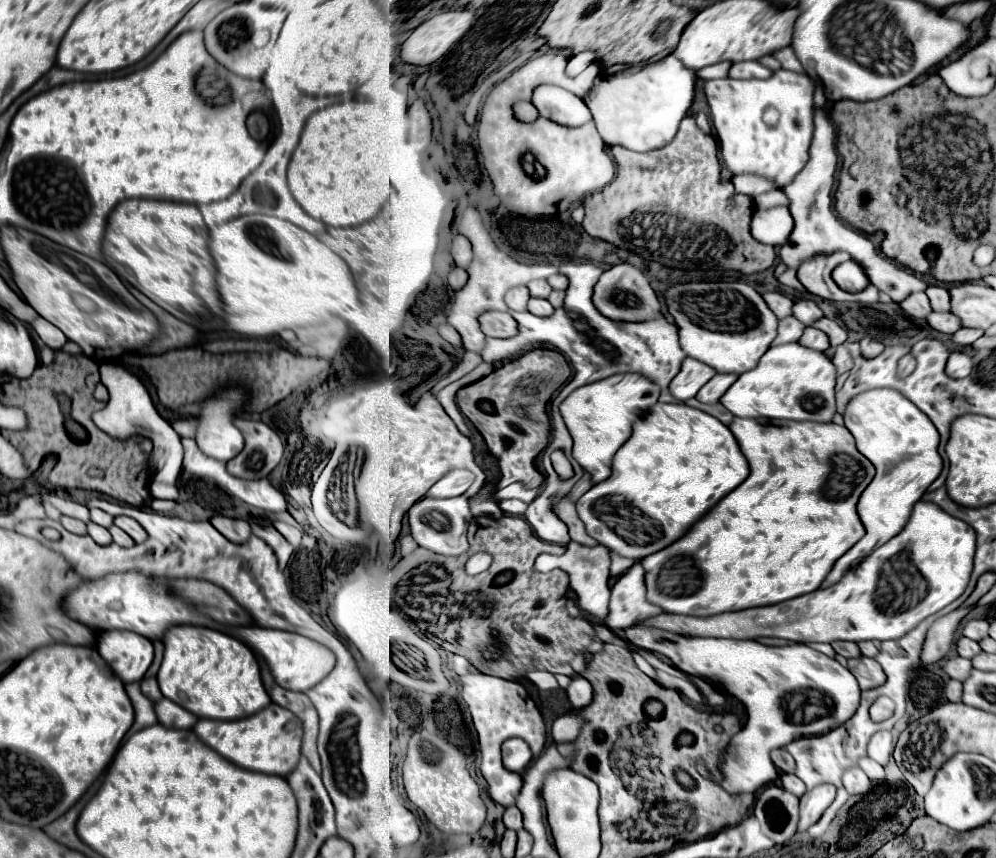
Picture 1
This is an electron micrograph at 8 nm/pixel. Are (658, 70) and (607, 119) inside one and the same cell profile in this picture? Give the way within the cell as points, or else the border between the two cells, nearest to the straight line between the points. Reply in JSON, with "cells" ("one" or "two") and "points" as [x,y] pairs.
{"cells":"one","points":[[632,84]]}

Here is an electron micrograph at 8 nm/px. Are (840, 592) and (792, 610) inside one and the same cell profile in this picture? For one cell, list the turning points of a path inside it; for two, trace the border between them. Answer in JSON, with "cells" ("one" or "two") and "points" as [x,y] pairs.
{"cells":"one","points":[[804,615]]}

